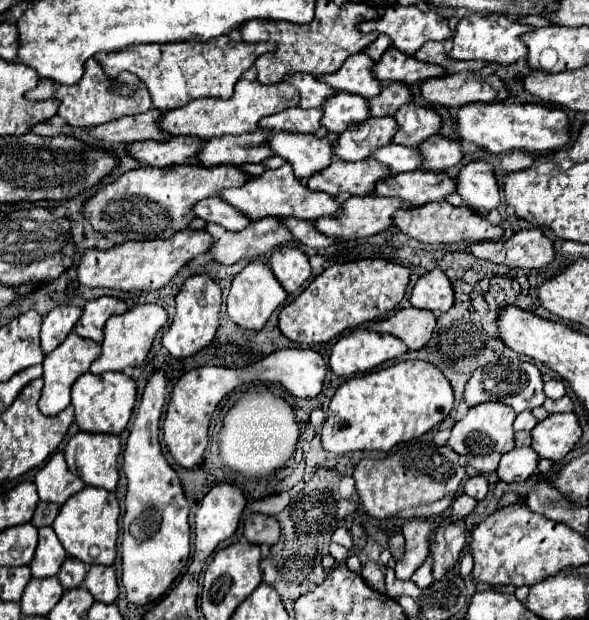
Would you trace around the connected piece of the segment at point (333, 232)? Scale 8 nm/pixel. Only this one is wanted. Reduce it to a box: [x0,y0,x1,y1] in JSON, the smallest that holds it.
[314,196,406,240]

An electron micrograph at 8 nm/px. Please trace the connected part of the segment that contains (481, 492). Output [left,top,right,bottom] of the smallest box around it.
[462,476,488,500]

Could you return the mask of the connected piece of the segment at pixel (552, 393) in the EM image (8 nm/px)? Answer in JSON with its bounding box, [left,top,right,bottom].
[544,380,566,398]

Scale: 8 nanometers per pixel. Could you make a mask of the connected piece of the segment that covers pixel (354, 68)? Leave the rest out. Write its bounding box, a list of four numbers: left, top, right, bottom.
[320,54,380,100]

